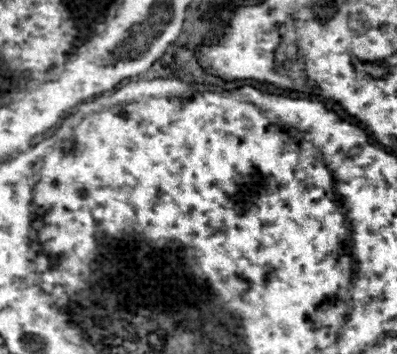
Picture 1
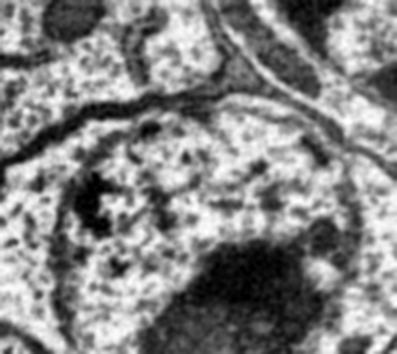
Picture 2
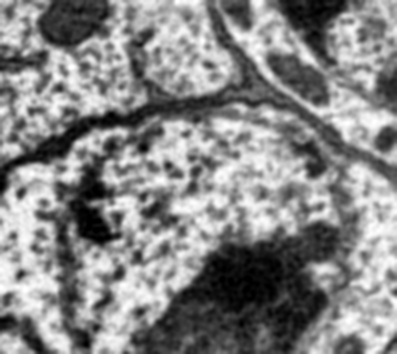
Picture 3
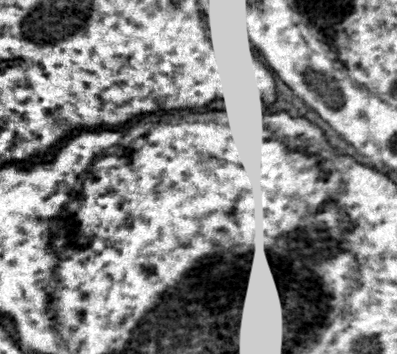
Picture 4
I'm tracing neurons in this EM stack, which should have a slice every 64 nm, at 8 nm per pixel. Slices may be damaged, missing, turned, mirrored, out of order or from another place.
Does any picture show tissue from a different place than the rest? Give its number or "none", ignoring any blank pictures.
none

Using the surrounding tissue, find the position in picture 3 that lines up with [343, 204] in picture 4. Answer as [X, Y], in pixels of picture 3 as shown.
[337, 204]

